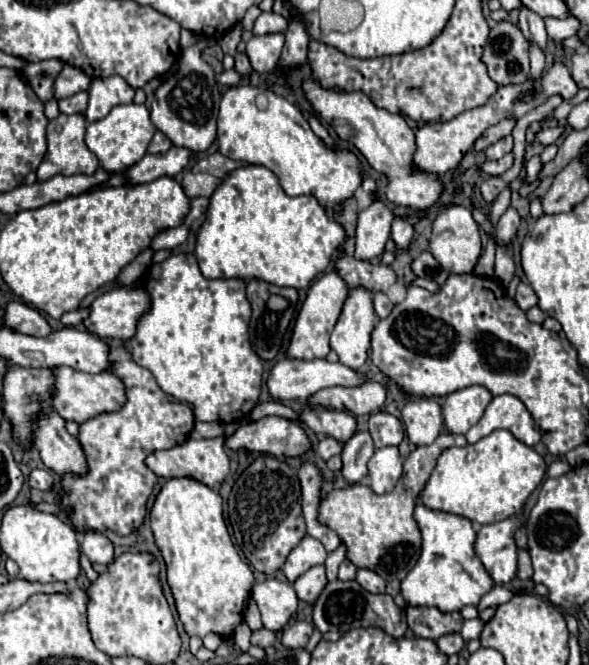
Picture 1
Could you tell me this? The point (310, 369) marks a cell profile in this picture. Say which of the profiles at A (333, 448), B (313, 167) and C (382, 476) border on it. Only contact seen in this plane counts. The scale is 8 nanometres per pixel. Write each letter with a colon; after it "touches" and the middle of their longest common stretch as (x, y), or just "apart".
A: apart
B: apart
C: apart

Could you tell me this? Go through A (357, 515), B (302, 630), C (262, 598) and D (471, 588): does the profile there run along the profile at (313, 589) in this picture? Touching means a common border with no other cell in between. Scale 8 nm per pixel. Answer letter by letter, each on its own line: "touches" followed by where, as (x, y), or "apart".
A: apart
B: apart
C: touches (295, 593)
D: apart

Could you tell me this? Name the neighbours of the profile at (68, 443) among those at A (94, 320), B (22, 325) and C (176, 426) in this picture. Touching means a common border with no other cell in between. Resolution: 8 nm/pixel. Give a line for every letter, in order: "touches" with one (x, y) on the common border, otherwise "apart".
A: apart
B: apart
C: touches (85, 459)

